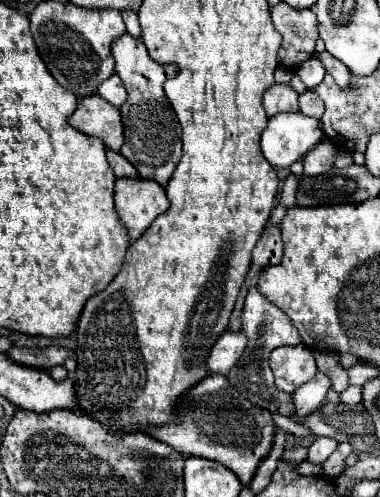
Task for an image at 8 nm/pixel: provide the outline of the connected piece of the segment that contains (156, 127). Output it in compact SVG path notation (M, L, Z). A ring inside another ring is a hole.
M123 33L113 43L113 57L115 71L129 93L129 101L121 107L125 143L119 153L135 165L139 177L157 181L161 187L165 187L181 159L181 127L169 99L163 93L163 83L165 79L177 75L177 65L155 63L147 53L145 43L141 39L133 39L129 33Z

